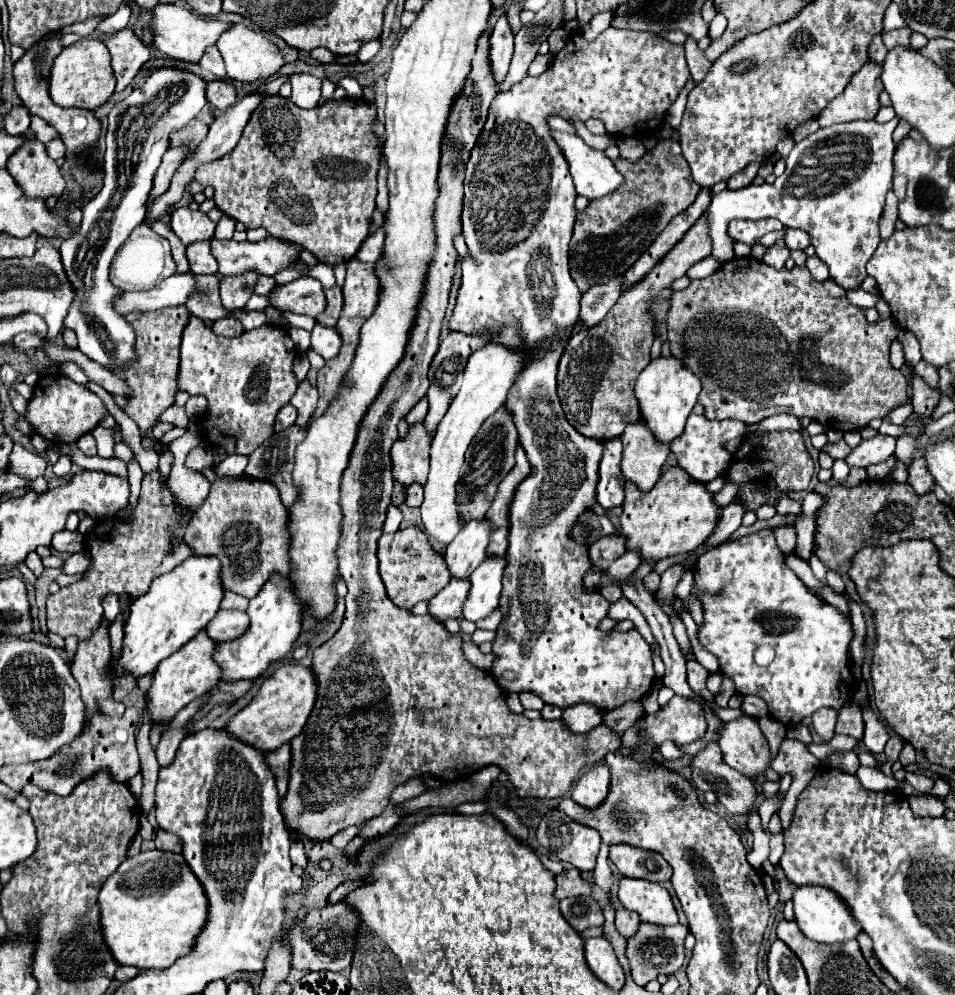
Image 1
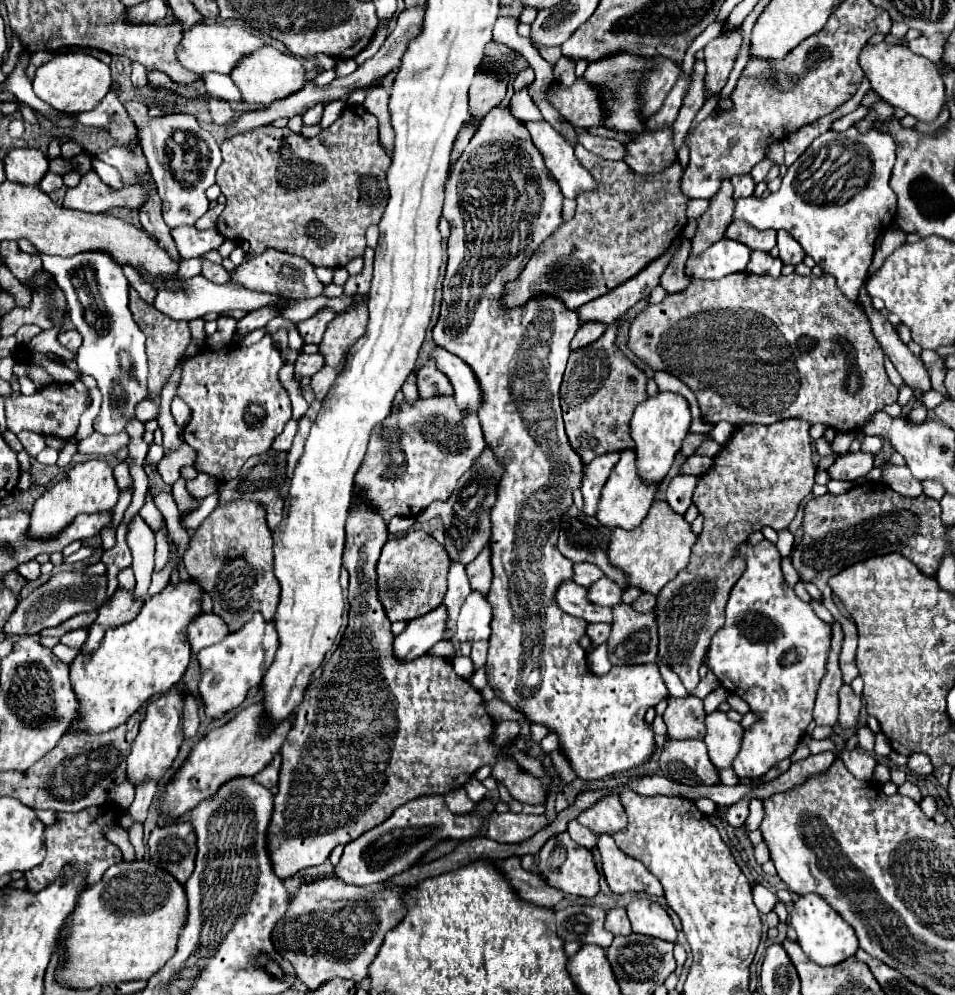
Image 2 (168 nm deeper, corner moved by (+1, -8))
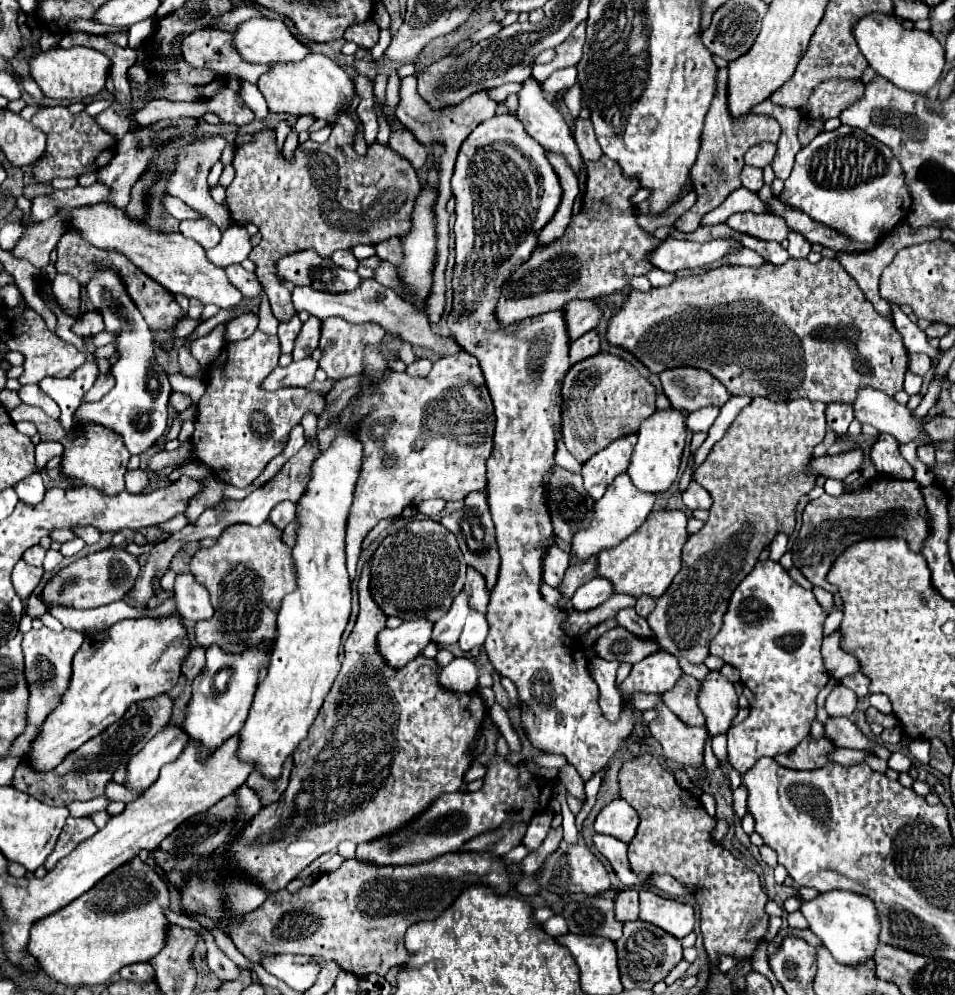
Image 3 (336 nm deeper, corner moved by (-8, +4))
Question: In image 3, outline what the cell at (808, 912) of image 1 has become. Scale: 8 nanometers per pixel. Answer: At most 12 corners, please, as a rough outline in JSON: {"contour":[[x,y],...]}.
{"contour":[[830,891],[802,903],[810,931],[838,963],[874,959],[874,901]]}

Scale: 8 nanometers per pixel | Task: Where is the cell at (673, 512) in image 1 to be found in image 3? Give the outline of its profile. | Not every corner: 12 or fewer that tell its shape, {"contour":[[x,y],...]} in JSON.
{"contour":[[682,511],[650,513],[598,555],[614,593],[658,599],[680,571]]}

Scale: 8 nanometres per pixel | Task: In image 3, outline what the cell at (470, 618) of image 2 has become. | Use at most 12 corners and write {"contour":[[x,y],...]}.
{"contour":[[470,611],[460,649],[470,653],[488,635],[486,617]]}

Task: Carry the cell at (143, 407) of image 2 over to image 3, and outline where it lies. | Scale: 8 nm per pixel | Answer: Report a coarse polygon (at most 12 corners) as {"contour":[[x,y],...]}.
{"contour":[[172,393],[170,405],[180,413],[192,405],[186,393]]}

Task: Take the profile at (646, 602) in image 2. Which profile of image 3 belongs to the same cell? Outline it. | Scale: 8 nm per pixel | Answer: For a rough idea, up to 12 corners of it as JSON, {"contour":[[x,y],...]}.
{"contour":[[644,599],[636,601],[634,609],[640,617],[650,615],[654,609],[654,599]]}

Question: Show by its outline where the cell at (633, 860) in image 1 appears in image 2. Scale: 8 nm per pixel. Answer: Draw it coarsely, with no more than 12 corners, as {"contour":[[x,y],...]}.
{"contour":[[599,837],[603,873],[613,893],[663,895],[639,859]]}

